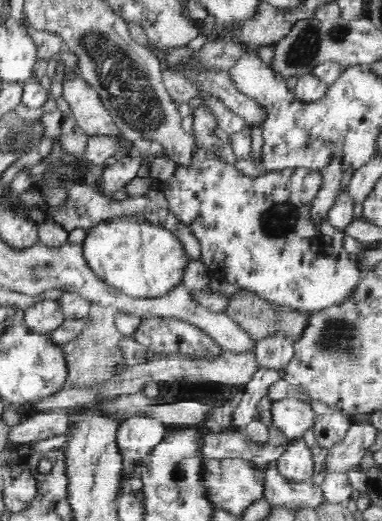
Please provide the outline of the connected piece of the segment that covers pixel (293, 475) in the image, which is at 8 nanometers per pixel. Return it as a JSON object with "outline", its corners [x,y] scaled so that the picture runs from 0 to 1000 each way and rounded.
{"outline":[[[793,839],[767,845],[754,868],[723,883],[723,896],[730,910],[743,914],[754,925],[798,925],[819,914],[817,864],[806,860]]]}

